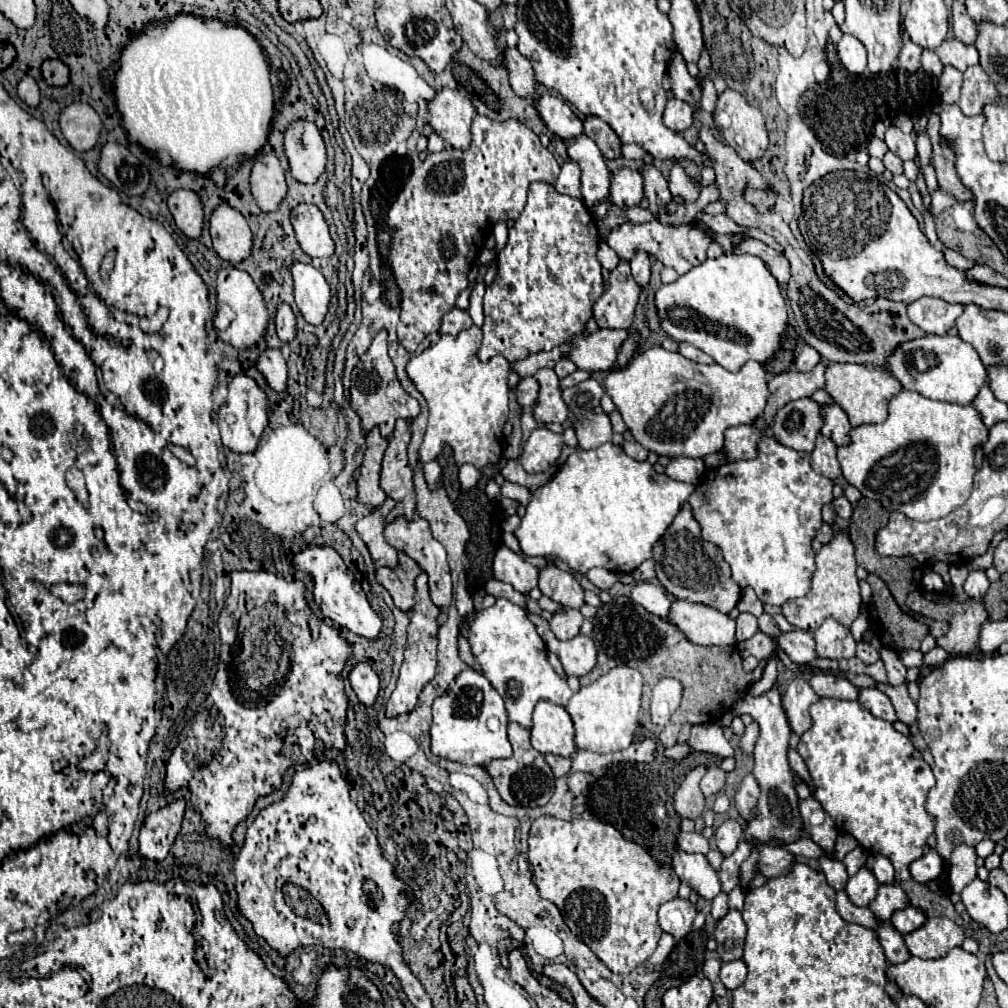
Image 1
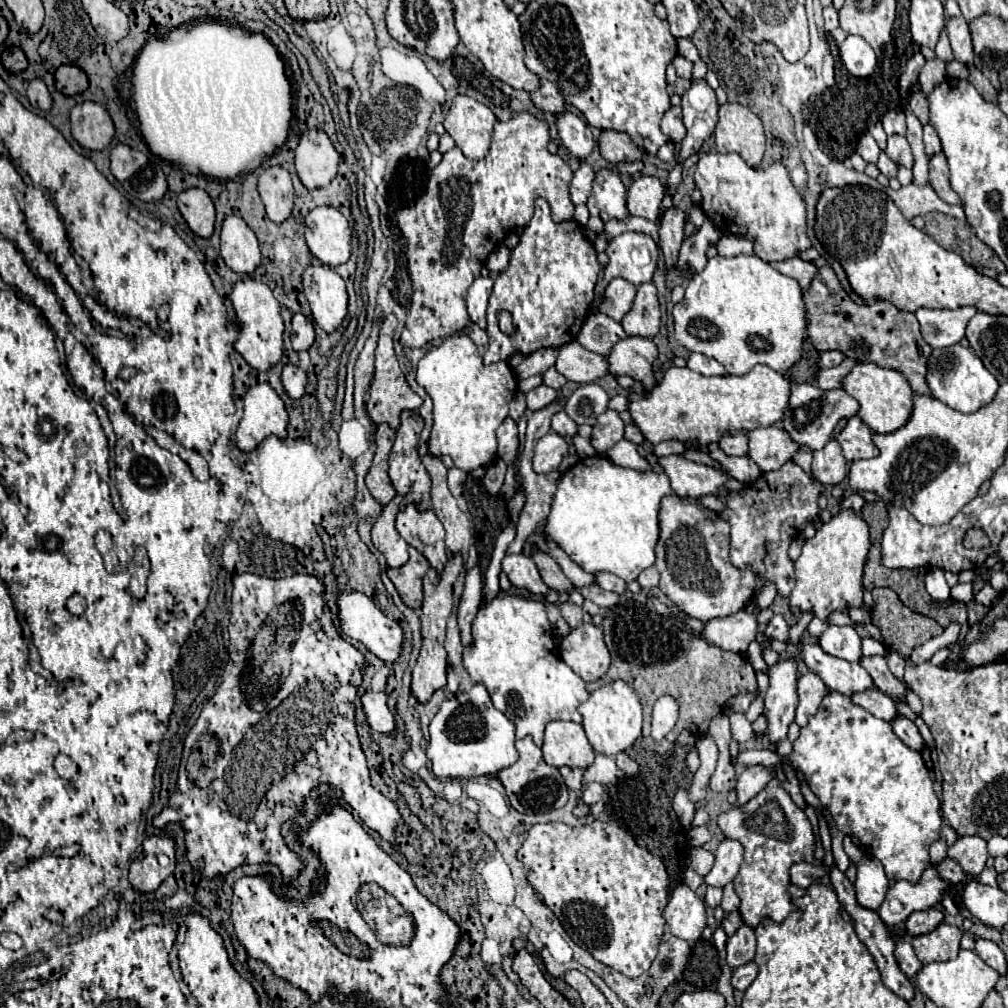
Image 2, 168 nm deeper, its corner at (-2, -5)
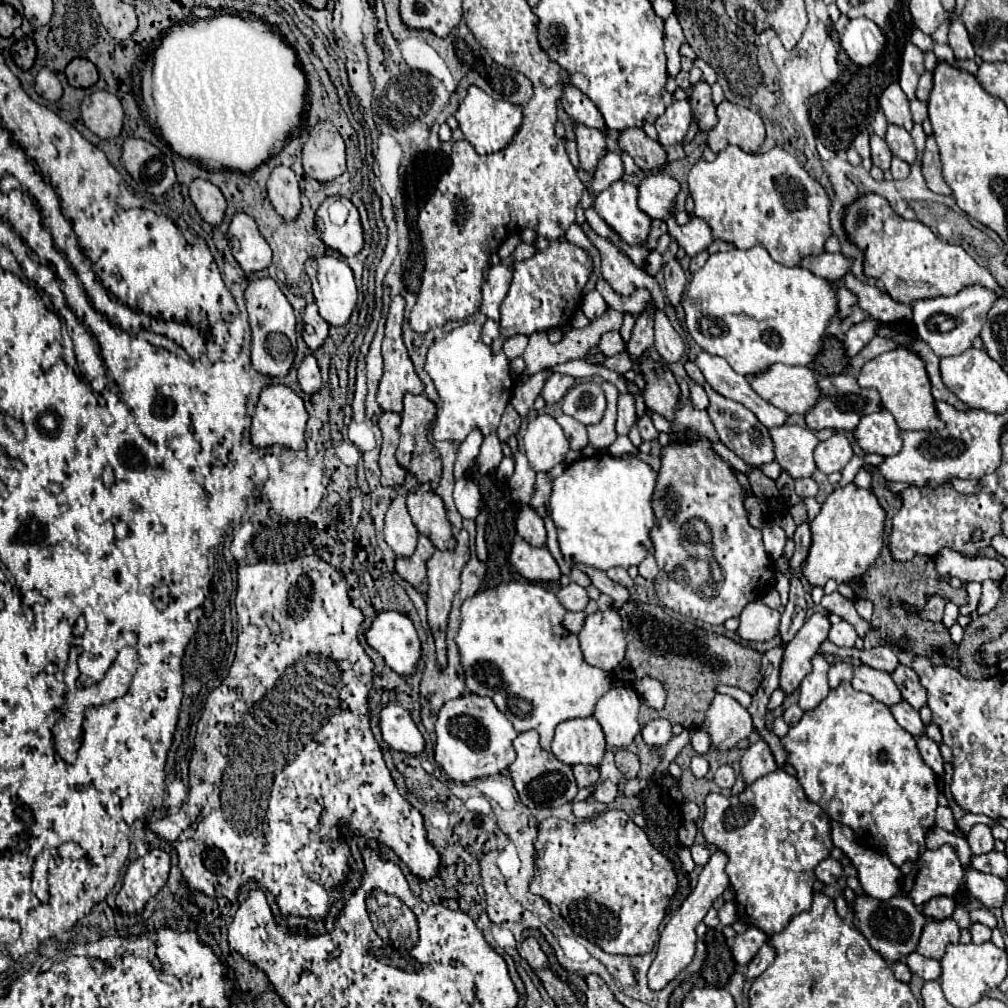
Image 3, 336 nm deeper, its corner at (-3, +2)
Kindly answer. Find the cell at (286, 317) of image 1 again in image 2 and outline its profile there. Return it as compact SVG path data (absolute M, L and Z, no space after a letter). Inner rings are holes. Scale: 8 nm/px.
M295 314L293 316L293 322L291 322L291 342L293 342L293 348L297 352L309 350L313 346L313 342L315 342L315 328L303 314Z

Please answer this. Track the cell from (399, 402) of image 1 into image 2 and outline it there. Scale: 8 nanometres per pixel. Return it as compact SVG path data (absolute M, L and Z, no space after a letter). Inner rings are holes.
M389 314L389 316L383 320L383 324L381 324L379 346L377 346L377 352L375 352L375 378L373 378L373 384L371 384L371 390L369 390L369 402L367 402L367 414L369 414L369 418L371 418L375 424L387 422L391 428L397 428L397 426L399 426L399 414L401 414L403 408L417 410L417 408L421 406L421 402L423 402L421 396L417 396L417 394L409 388L409 384L407 384L407 380L405 380L405 376L403 376L401 368L399 368L399 362L397 362L397 358L395 358L395 352L393 352L393 334L395 334L395 328L397 328L397 318L395 318L395 314Z

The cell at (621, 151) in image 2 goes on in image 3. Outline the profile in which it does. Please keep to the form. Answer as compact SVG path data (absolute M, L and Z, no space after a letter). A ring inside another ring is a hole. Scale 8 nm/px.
M644 129L620 131L618 145L626 151L642 171L654 171L666 163L666 151L658 141L652 141Z

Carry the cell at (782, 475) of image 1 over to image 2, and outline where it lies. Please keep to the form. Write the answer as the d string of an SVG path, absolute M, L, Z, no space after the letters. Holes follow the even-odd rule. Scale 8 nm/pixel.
M787 462L781 470L765 472L759 480L749 484L743 494L721 496L725 510L721 512L731 524L731 562L737 568L751 566L755 574L761 574L763 582L773 582L781 596L789 596L795 586L795 564L787 556L789 542L797 536L807 518L815 518L819 512L817 496L823 492L823 484L811 474L805 474L797 464Z

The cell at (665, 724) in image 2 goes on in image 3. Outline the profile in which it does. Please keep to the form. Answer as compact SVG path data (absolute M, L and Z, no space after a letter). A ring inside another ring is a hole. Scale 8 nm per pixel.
M654 719L642 729L642 737L648 745L666 745L672 739L672 725L668 719Z

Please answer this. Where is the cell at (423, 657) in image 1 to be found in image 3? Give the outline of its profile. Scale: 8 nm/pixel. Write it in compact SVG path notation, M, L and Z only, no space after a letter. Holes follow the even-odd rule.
M460 531L456 535L456 549L454 551L434 551L434 555L428 559L428 583L430 583L430 589L426 593L428 625L432 631L434 643L436 643L436 659L438 659L438 665L442 669L446 667L446 641L444 641L446 639L446 621L448 621L452 599L460 587L460 571L468 559L470 559L470 551L468 551L468 533L466 531Z

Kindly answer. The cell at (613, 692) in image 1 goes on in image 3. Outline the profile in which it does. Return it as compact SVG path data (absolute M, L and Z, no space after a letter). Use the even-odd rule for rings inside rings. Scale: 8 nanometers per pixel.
M610 687L594 707L594 719L600 723L608 749L620 749L632 743L640 733L640 699L634 689Z

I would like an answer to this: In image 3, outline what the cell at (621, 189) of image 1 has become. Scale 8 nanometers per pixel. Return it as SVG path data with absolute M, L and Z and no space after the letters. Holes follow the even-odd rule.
M664 173L646 175L638 185L638 207L652 219L666 219L670 203L676 199L678 189L678 181Z

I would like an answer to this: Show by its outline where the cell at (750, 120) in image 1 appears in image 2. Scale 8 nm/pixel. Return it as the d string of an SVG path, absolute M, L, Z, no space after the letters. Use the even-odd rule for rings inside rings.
M729 102L719 106L719 124L713 138L719 152L739 152L753 168L761 164L765 152L765 132L759 116L749 108Z

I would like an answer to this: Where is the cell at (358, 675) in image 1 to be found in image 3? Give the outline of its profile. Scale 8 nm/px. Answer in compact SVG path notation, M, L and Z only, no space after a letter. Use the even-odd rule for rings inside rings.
M388 703L380 709L380 731L384 741L396 751L418 755L424 749L424 737L410 713L396 703Z

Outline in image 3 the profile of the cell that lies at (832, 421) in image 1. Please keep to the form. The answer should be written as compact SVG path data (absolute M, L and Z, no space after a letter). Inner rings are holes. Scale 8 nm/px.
M888 411L864 415L852 431L852 439L864 453L886 457L900 451L900 429Z

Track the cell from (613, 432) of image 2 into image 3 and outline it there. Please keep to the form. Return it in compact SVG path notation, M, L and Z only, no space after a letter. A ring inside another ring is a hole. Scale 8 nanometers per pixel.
M622 393L618 397L618 419L616 419L616 433L628 435L630 427L636 425L636 411L634 411L634 397L630 393Z

